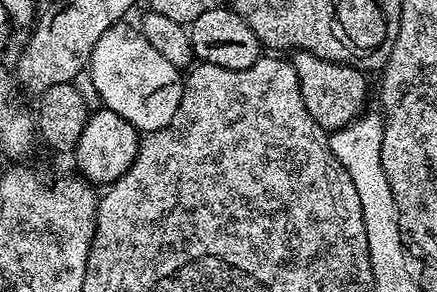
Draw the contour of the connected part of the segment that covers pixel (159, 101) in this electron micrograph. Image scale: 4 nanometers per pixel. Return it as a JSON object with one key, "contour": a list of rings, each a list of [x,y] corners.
{"contour":[[[121,21],[106,29],[93,53],[88,70],[100,94],[103,108],[125,117],[139,132],[148,134],[170,123],[184,92],[181,70],[170,64],[158,49],[147,41],[137,26]]]}

